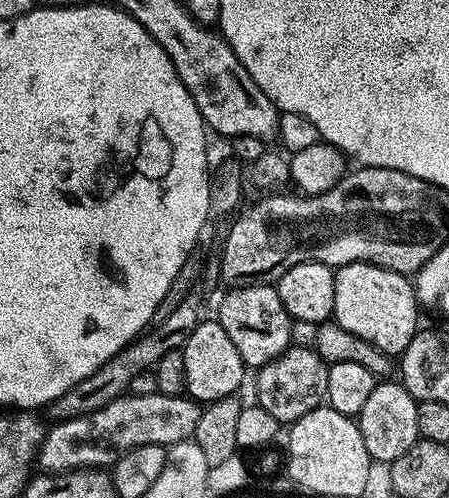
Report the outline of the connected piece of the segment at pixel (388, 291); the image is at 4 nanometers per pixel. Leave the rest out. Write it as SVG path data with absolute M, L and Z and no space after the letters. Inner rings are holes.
M356 261L350 265L342 265L334 272L335 279L335 307L332 320L336 321L343 331L351 331L359 339L367 339L379 351L390 355L400 355L405 352L407 343L417 333L417 309L419 302L414 282L404 273L396 273L378 265L368 265L366 261Z

